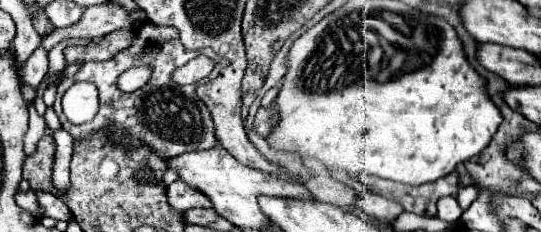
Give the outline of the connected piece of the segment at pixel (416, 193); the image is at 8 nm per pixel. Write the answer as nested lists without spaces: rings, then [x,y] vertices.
[[[451,172],[449,176],[431,182],[431,184],[421,184],[421,186],[407,186],[407,184],[399,184],[399,182],[391,182],[391,180],[383,180],[377,176],[353,176],[355,180],[359,180],[369,192],[373,194],[381,194],[387,200],[393,200],[397,204],[403,206],[405,212],[413,212],[419,216],[437,216],[437,200],[441,196],[457,196],[459,190],[459,174]]]

